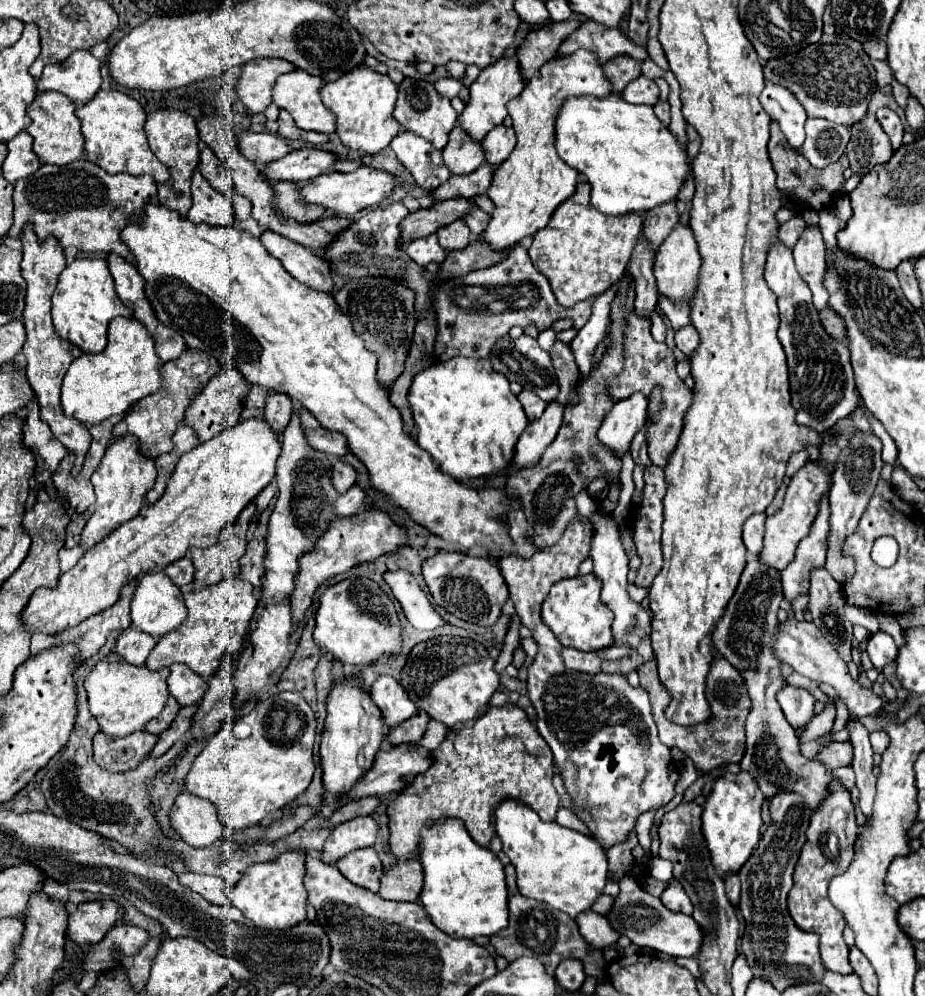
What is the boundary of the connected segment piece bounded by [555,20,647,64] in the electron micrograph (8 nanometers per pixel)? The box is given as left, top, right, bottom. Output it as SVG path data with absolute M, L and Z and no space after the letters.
M591 20L581 22L579 28L563 40L563 46L557 50L555 56L557 58L569 56L579 48L593 50L593 54L597 54L597 62L601 64L609 62L615 56L629 56L637 62L645 62L647 58L647 50L643 46L637 46L633 40L629 40L625 32L599 26Z

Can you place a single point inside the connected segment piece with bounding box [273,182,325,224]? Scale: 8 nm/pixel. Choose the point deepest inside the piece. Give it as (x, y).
(286, 199)

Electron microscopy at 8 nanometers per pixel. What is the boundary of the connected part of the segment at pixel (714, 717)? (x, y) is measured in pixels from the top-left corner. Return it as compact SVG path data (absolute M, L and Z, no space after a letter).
M721 656L713 658L709 674L707 674L707 690L705 690L705 696L707 696L707 702L711 708L711 718L707 722L691 726L691 728L677 726L665 718L665 706L671 702L671 698L669 698L669 692L661 686L661 680L657 674L657 660L653 658L645 664L641 664L637 668L637 672L641 678L641 688L645 688L651 698L653 716L655 716L655 722L659 728L659 738L665 746L679 748L703 772L715 770L717 766L723 766L723 764L741 762L741 758L745 754L745 718L751 710L751 702L749 702L749 692L745 690L745 680L741 678L741 672L729 660L725 660Z

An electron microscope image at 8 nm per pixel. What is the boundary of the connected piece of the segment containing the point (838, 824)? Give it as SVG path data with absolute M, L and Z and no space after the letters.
M833 778L829 784L829 794L825 802L817 806L811 814L811 822L807 828L807 842L799 854L799 862L793 872L793 888L789 892L789 914L801 930L815 932L821 938L821 960L827 970L839 974L851 974L849 966L849 948L843 940L845 918L843 914L829 902L827 886L829 880L841 872L845 872L853 860L853 844L857 838L857 822L853 814L853 802L845 786Z

